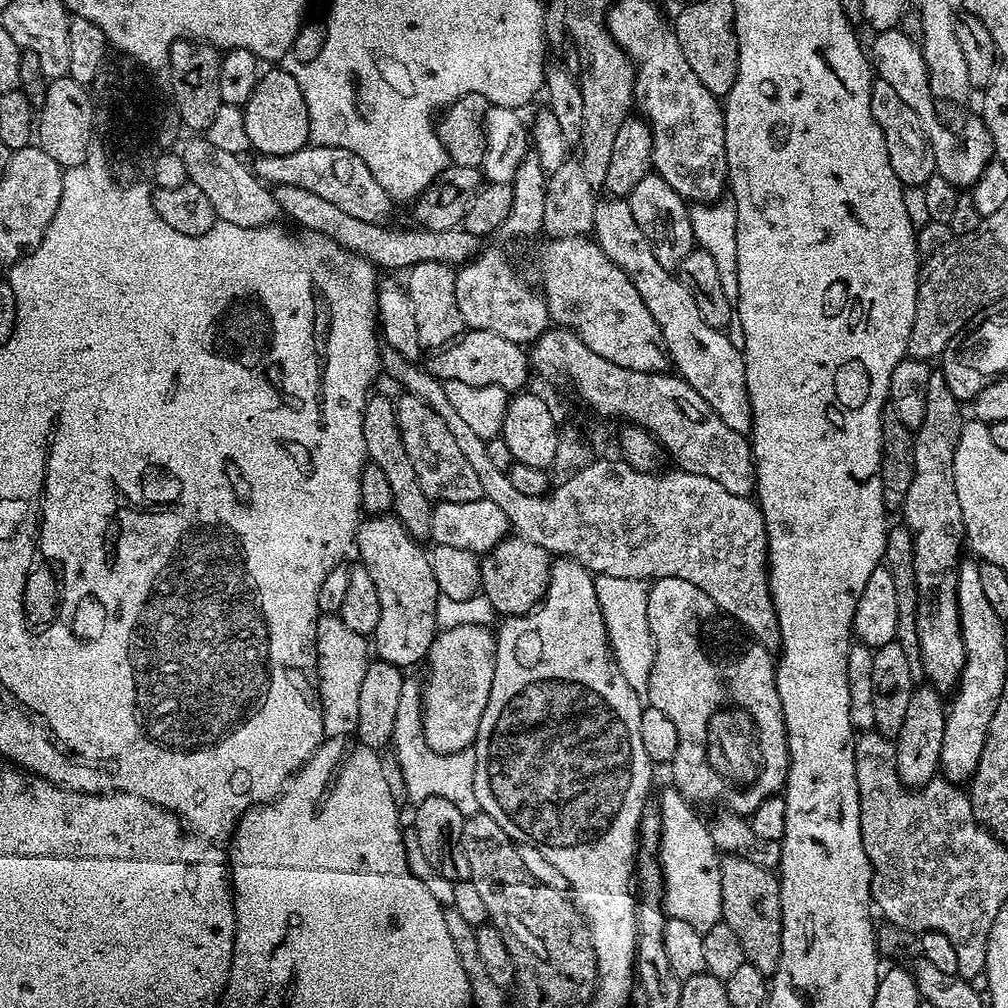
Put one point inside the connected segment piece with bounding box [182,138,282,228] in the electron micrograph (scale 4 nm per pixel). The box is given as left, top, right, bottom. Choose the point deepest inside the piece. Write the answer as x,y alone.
239,197

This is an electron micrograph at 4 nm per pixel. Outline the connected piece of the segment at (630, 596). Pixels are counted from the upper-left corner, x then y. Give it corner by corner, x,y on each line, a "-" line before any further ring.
597,575
594,579
594,594
598,594
598,606
608,631
608,647
612,649
618,670
622,670
622,678
630,682
630,690
642,698
648,695
650,670
654,666
654,646
646,618
649,587
649,581
634,578

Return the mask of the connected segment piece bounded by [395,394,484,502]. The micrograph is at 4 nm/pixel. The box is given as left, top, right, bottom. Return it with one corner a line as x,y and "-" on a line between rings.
407,394
395,401
398,430
402,434
402,442
406,445
406,454
414,471
418,473
418,483
426,490
428,499
433,502
474,502
484,495
482,482
478,482
478,474
474,474
474,466
466,462
462,449
454,443
454,434
422,398
414,398

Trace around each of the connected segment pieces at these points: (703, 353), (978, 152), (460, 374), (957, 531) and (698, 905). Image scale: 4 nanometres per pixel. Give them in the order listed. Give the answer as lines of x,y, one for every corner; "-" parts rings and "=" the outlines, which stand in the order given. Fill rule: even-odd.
597,199
591,235
606,258
610,258
618,270
624,271
638,290
642,302
652,315
651,323
655,331
660,331
658,336
671,367
685,382
694,386
694,390
698,390
706,402
710,402
714,414
718,414
718,418
722,418
730,430
751,433
752,407
746,390
743,351
730,342
727,331
706,326
706,322
702,322
702,314
698,314
698,306
694,306
690,290
686,290
679,276
663,268
658,258
654,258
654,250
650,250
650,242
638,227
634,210
630,210
627,199
=
899,27
877,31
875,36
872,48
870,44
870,63
875,75
890,82
890,86
894,86
895,92
901,96
902,102
906,102
906,106
910,106
910,110
918,114
924,124
928,146
934,150
934,162
939,176
946,178
946,182
950,182
958,190
971,189
988,164
993,163
996,155
990,130
984,125
983,119
976,118
965,122
964,132
951,132
936,113
938,104
928,85
928,70
924,55
920,53
919,43
910,39
=
468,330
447,348
431,353
426,363
426,371
438,380
466,382
466,386
502,386
510,394
525,387
530,373
530,356
521,345
502,338
499,334
490,334
490,330
=
933,370
930,382
926,386
926,415
922,417
922,426
914,432
914,470
910,490
906,490
902,513
903,523
912,531
914,538
914,578
918,586
918,610
916,611
916,625
918,626
918,664
924,667
927,683
937,692
948,694
955,689
960,680
964,665
964,647
960,633
960,619
958,618
958,568
963,549
966,544
964,523
962,522
962,506
958,506
958,494
954,486
954,454
958,446
958,438
962,434
965,413
960,413
961,401
950,394
950,386
946,386
944,373
=
675,786
668,789
658,799
660,817
664,833
660,836
660,869
664,875
664,910
673,920
681,920
690,926
707,930
722,920
720,914
720,862
721,857
714,846
712,829
707,823
700,821
700,816
695,812
693,801

